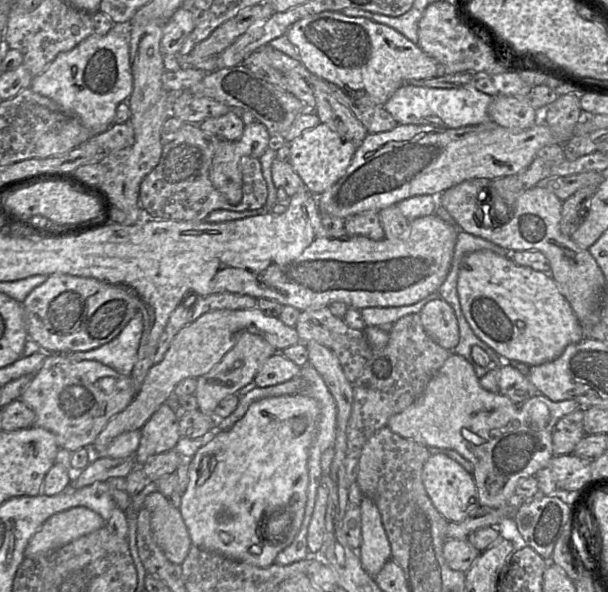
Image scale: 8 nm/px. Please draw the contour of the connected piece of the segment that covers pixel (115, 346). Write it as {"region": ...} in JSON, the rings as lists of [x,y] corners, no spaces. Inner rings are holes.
{"region":[[[137,312],[112,341],[89,351],[65,353],[75,361],[95,360],[130,376],[137,361],[143,333],[143,317]]]}

